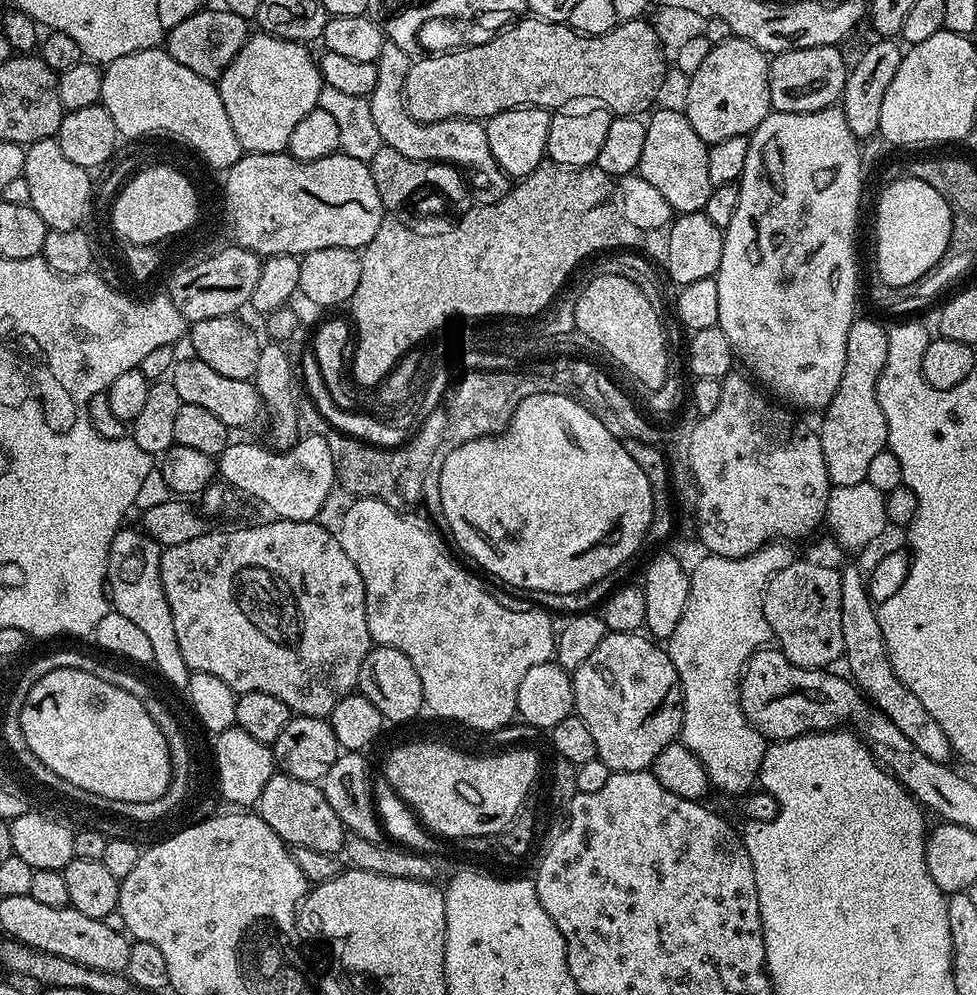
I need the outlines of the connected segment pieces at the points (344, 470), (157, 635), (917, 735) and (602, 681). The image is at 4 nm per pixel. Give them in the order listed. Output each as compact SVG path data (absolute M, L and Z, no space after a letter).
M440 407L430 414L432 420L426 418L426 422L410 438L410 446L406 450L396 447L396 454L386 454L386 448L376 447L362 441L357 437L348 436L340 432L332 424L330 430L334 430L334 454L333 462L338 462L336 479L338 484L344 487L355 498L373 496L380 500L383 496L390 496L394 500L394 484L400 474L400 464L404 462L408 468L420 468L422 470L422 482L424 481L424 468L428 468L428 460L432 460L432 452L436 452L436 444L440 444L440 428L444 428L444 416L440 416Z
M121 527L110 542L106 591L111 607L122 614L122 618L130 618L130 622L137 624L146 633L150 647L154 649L154 668L174 687L187 689L190 669L186 666L186 658L182 658L182 649L178 647L178 634L174 634L174 614L170 610L170 602L166 602L164 597L160 577L162 545L139 527L128 527Z
M854 566L842 568L840 572L840 585L842 586L842 600L840 601L840 609L842 616L839 618L842 630L844 663L846 662L850 673L849 677L861 693L873 704L873 707L879 709L880 712L886 714L890 718L894 726L906 735L906 738L917 746L918 750L925 754L928 758L938 762L939 764L947 763L953 755L952 744L946 738L945 730L938 722L934 721L930 712L926 710L922 702L918 698L914 698L913 692L906 687L905 684L898 680L890 666L888 651L885 649L884 635L882 634L881 624L877 620L876 608L868 596L866 578Z
M608 632L598 642L598 650L571 673L575 715L586 722L594 738L596 755L612 772L643 772L651 769L654 758L666 750L680 734L684 717L684 699L678 670L670 662L667 651L655 639L640 632Z

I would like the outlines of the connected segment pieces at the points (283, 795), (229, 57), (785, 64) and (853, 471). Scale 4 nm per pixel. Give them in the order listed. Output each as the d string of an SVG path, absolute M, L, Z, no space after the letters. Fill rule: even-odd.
M276 772L268 780L257 804L259 816L284 843L323 853L337 855L343 851L347 836L344 824L326 801L323 787L317 783L302 781L283 772Z
M205 7L180 22L178 26L167 29L166 50L174 62L182 62L189 70L194 70L202 78L216 82L220 75L234 62L238 50L242 50L250 35L249 21L238 18L238 14L229 12L223 7Z
M814 46L806 50L778 52L768 65L770 102L777 112L817 112L833 107L843 97L849 65L836 46Z
M857 318L846 334L846 366L842 366L842 382L838 382L834 398L823 409L824 421L818 427L828 479L838 487L866 481L866 469L871 460L888 447L886 414L882 414L882 406L878 406L876 393L882 366L886 366L887 345L888 328L876 320Z

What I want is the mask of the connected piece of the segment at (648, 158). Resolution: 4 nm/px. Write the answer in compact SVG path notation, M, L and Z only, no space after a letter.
M656 108L646 123L646 143L642 146L638 175L666 198L673 213L702 212L713 189L710 170L706 167L709 145L694 134L694 126L690 126L683 112Z

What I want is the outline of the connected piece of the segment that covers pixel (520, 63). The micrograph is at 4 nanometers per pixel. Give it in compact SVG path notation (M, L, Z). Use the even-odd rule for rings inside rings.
M527 19L510 25L505 32L497 31L482 46L424 54L421 60L413 59L404 83L404 107L418 122L429 124L443 120L483 122L511 108L555 110L570 102L570 98L598 98L606 102L608 109L616 116L639 117L655 105L658 86L662 86L666 71L666 52L655 27L649 21L647 24L647 19L625 20L601 36L583 36L564 22Z

